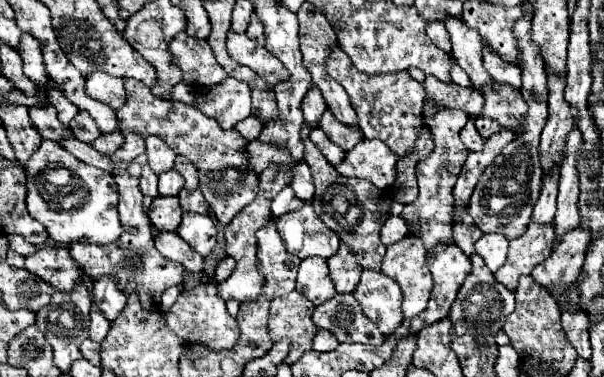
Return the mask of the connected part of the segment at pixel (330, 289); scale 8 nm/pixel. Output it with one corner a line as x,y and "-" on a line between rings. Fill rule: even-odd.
311,256
299,264
299,274
297,274
297,290
309,298
315,306
331,300
335,296
335,286
331,284
329,278
329,268
327,260
319,256

